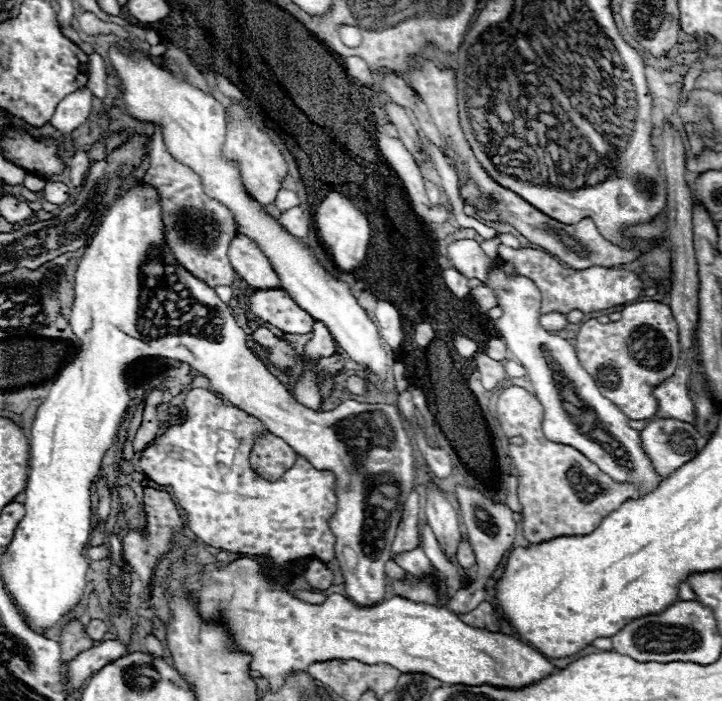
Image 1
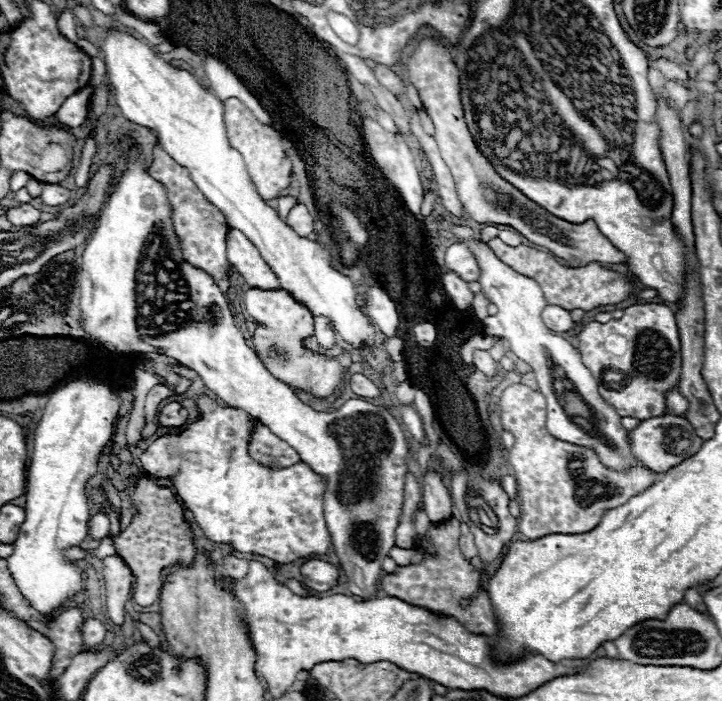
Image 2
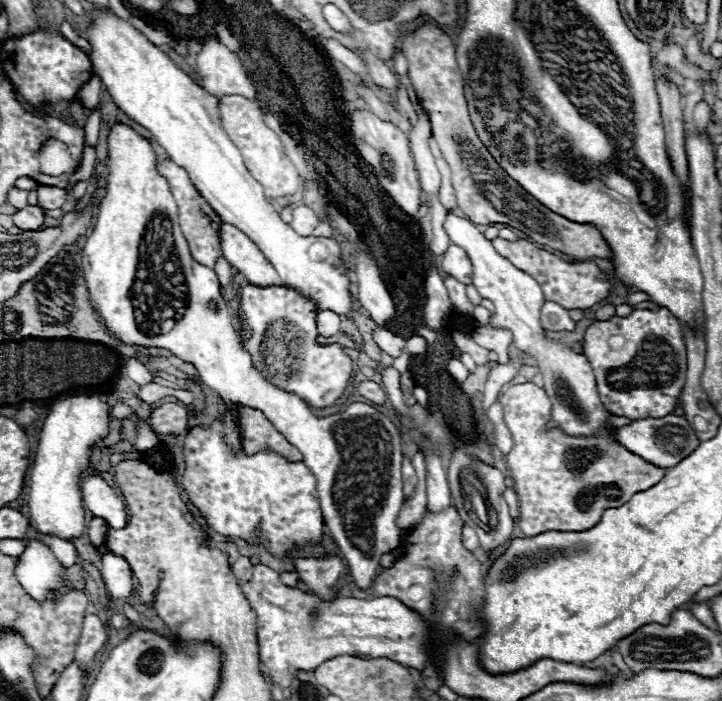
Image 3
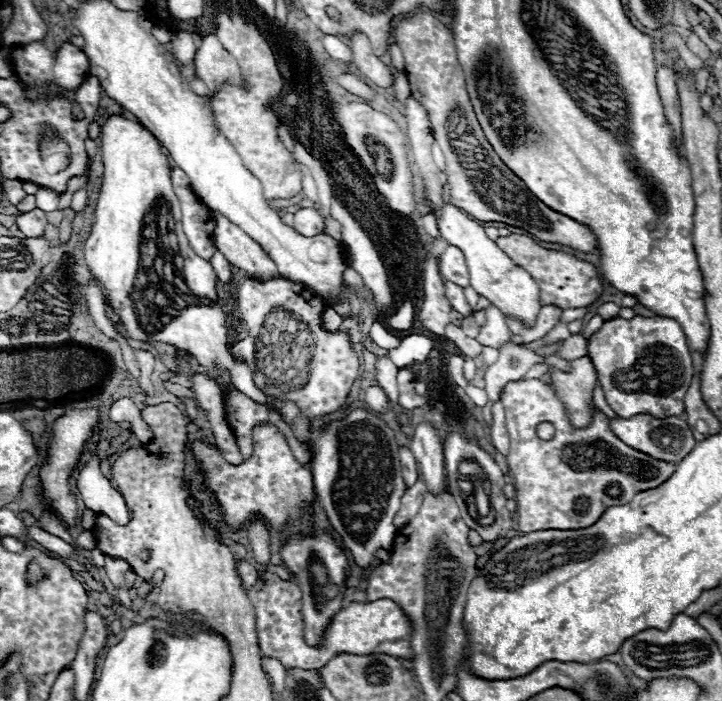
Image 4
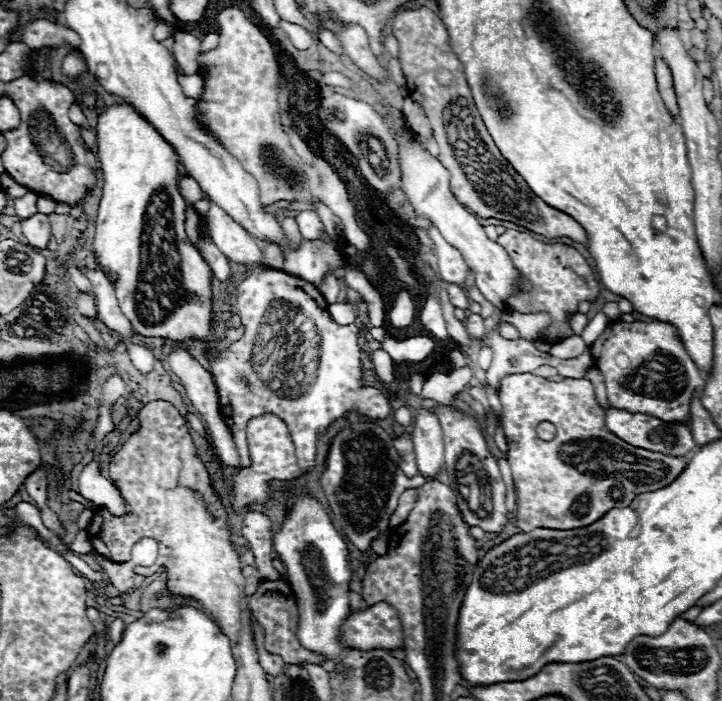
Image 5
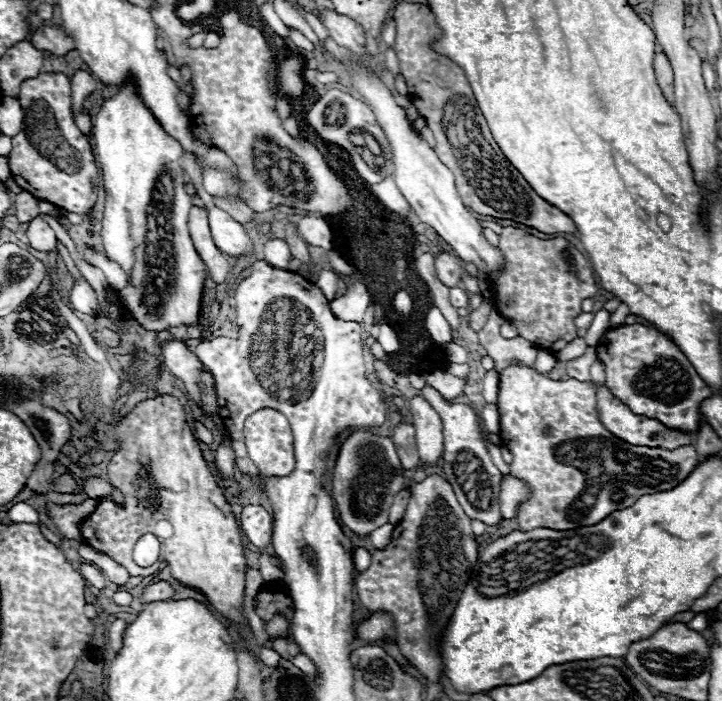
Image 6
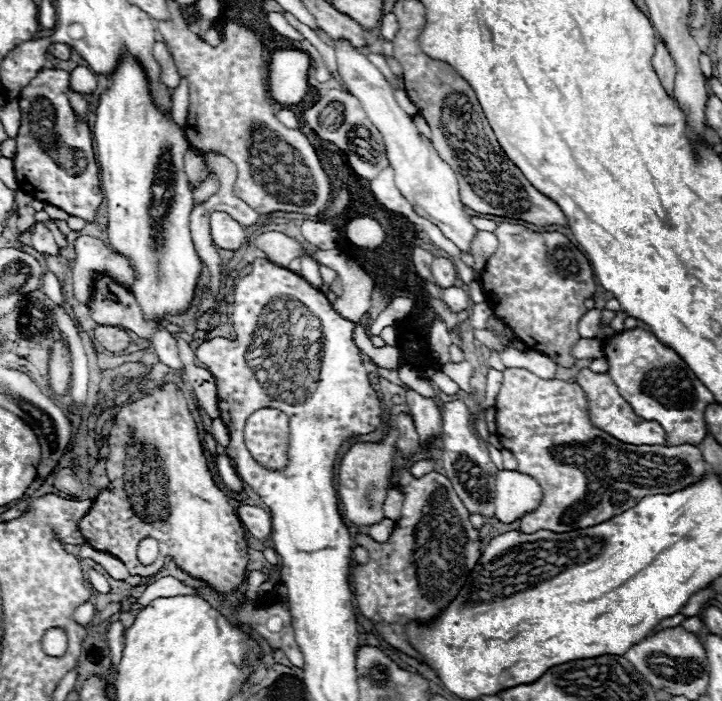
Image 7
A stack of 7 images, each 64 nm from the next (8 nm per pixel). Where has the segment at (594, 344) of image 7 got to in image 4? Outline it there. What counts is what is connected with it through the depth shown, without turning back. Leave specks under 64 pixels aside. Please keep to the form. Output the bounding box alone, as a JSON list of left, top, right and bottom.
[558,336,586,358]

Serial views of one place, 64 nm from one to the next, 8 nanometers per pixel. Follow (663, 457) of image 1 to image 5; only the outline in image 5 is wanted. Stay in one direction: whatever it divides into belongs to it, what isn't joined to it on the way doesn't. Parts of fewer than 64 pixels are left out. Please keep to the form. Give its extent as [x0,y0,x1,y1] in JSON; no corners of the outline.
[606,408,696,456]

